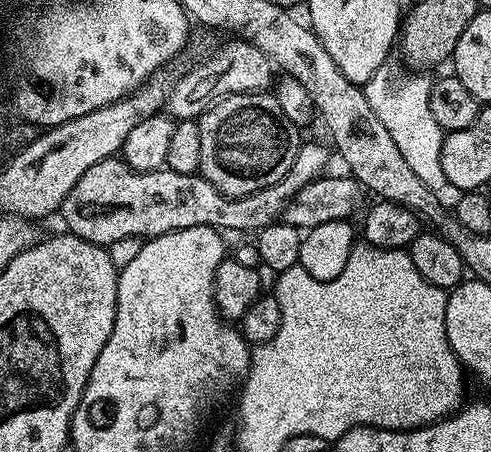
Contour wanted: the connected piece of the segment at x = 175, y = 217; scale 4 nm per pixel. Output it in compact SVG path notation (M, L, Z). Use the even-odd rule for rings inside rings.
M303 141L299 145L299 156L281 181L252 195L232 199L220 193L198 173L186 175L166 169L135 171L122 158L112 157L97 161L97 165L86 170L73 189L69 189L61 216L67 226L64 228L70 234L100 245L121 241L121 237L143 239L190 227L213 227L223 233L257 233L261 228L276 222L286 209L287 202L327 170L326 149L319 143Z

